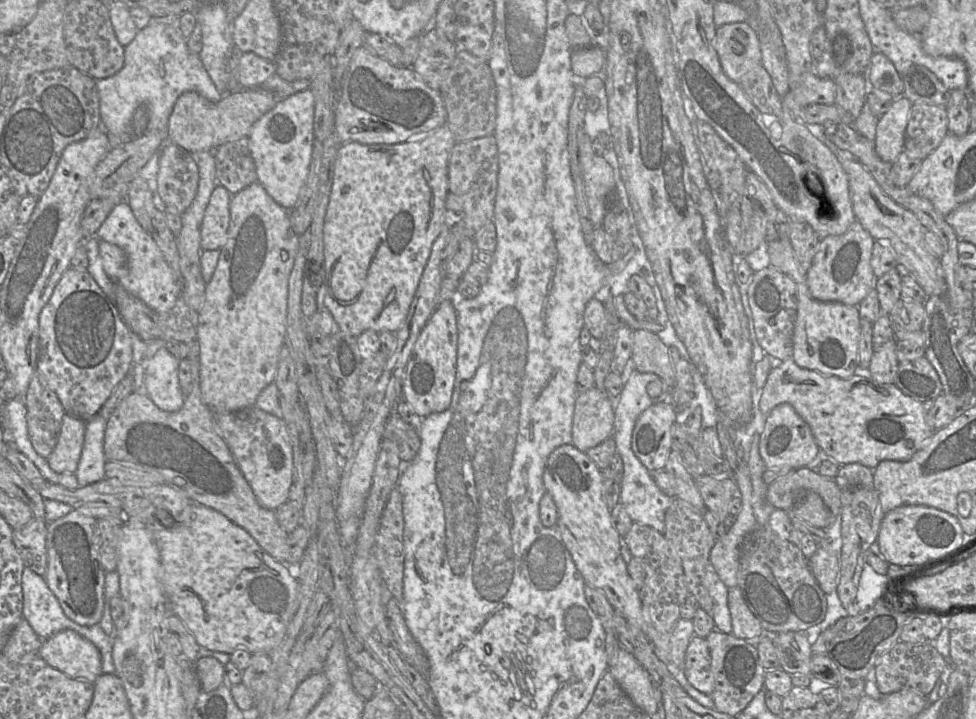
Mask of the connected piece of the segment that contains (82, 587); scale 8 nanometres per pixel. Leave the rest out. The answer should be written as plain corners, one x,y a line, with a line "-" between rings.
73,509
66,516
47,523
47,586
58,599
65,615
82,626
99,624
104,610
105,571
101,566
97,548
97,519

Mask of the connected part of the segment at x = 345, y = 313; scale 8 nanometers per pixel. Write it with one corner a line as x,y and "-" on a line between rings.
447,123
436,130
420,132
417,138
402,144
364,145
358,142
341,144
336,158
334,178
329,205
324,221
323,246
325,264
325,295
323,305
333,316
339,330
359,336
365,330
376,332
390,331
395,333
404,322
422,272
431,253
434,240
446,225
445,198
448,192
447,168
450,152
456,141

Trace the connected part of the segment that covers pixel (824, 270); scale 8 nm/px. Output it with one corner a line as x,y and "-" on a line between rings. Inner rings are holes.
856,219
842,235
823,238
812,266
807,272
807,285
813,298
823,302
840,302
858,306
871,289
876,289
877,277
871,266
875,240

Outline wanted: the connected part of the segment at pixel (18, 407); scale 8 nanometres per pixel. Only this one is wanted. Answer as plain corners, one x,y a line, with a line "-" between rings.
16,397
6,401
1,408
1,423
4,430
4,442
13,444
40,471
44,479
58,484
59,474
54,472
46,458
40,456
32,446
27,429
27,408
24,400

